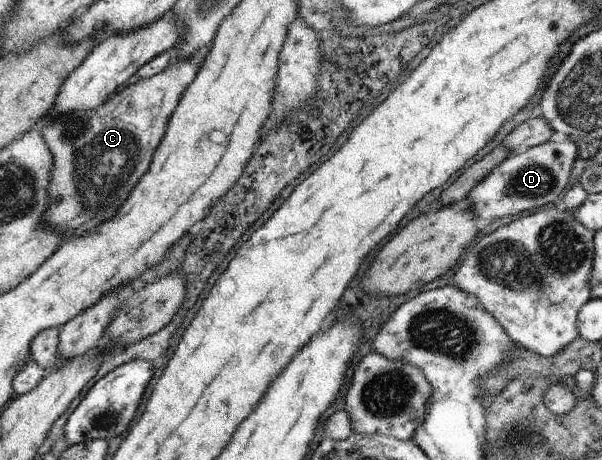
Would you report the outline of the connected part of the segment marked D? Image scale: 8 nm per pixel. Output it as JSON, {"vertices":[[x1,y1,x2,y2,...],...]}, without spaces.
{"vertices":[[565,139,547,141,524,153,511,155,471,189,466,201,472,205,477,218,495,220,554,204,567,188,578,149,578,143]]}

